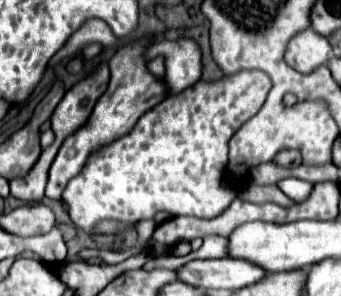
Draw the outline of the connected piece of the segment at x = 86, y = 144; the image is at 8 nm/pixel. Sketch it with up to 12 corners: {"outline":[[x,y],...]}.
{"outline":[[145,45],[109,61],[109,87],[89,121],[63,141],[46,197],[61,199],[89,155],[133,129],[165,99]]}

